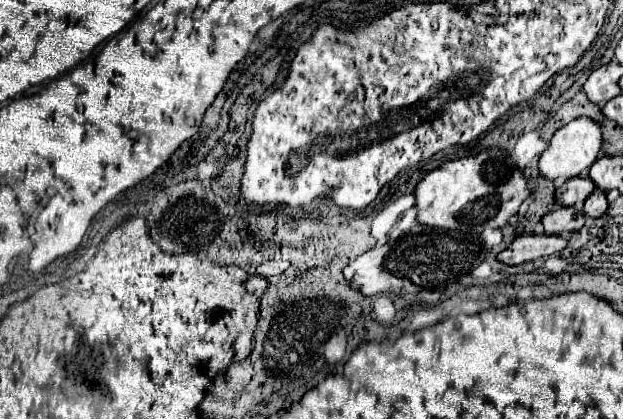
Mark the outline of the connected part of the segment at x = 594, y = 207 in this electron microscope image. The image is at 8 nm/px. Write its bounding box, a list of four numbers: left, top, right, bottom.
[583,190,607,218]

